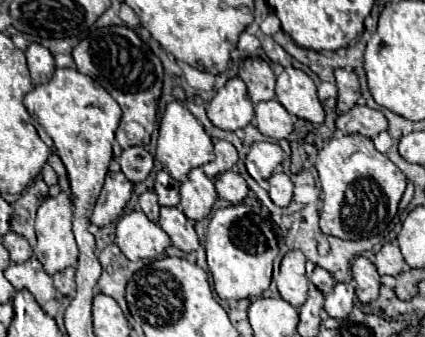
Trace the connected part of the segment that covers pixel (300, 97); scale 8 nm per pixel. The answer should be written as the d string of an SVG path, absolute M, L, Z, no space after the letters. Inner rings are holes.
M286 67L276 79L276 99L290 115L306 119L314 125L324 121L324 109L316 95L314 81L296 67Z

